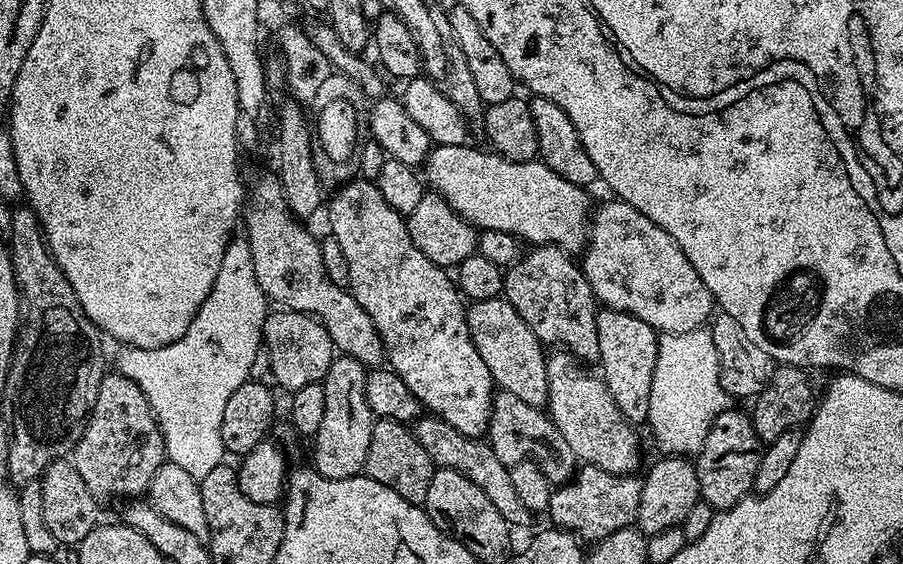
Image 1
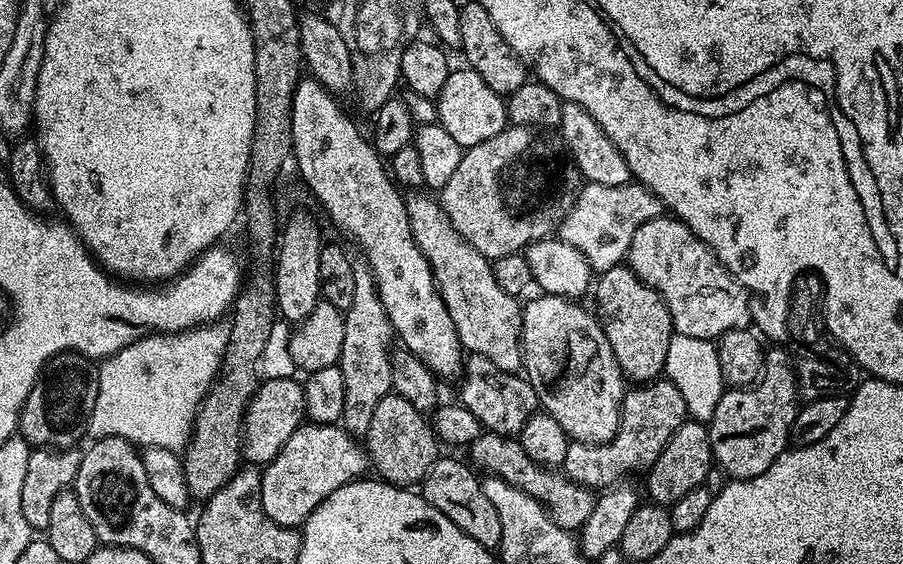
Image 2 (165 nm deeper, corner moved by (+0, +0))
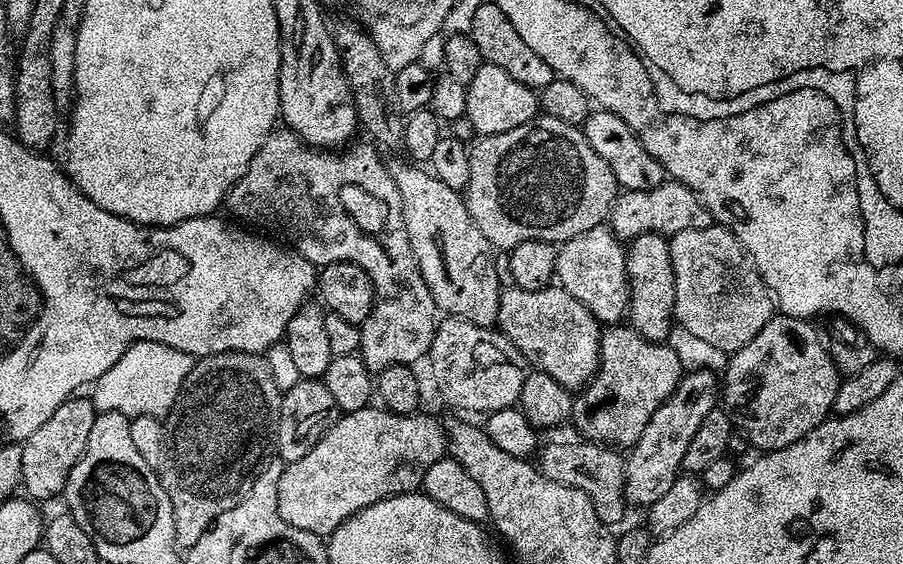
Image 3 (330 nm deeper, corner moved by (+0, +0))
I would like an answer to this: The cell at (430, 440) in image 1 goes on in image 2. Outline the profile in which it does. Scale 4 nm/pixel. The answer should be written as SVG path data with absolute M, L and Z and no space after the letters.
M484 430L478 438L474 438L470 452L473 460L471 463L477 469L485 468L485 473L502 478L510 482L510 486L518 486L518 490L530 494L530 498L534 498L551 512L554 522L558 522L560 528L575 533L583 528L584 523L590 518L592 508L596 504L593 489L584 484L573 484L572 479L565 476L563 471L543 468L541 464L534 462L534 458L530 458L526 450L522 450L519 439L499 436L497 432Z

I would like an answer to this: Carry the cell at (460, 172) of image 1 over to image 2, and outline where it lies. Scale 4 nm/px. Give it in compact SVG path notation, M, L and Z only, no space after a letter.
M629 182L622 186L585 183L576 193L576 201L558 229L559 239L570 242L574 250L582 250L593 273L599 274L621 263L630 250L638 226L661 215L659 198L642 184Z

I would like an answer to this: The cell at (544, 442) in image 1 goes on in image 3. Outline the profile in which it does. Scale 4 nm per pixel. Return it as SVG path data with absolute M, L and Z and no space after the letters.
M457 316L437 323L426 364L432 367L432 380L450 407L481 414L513 407L522 394L522 382L526 382L529 374L524 355L503 332L460 320Z

